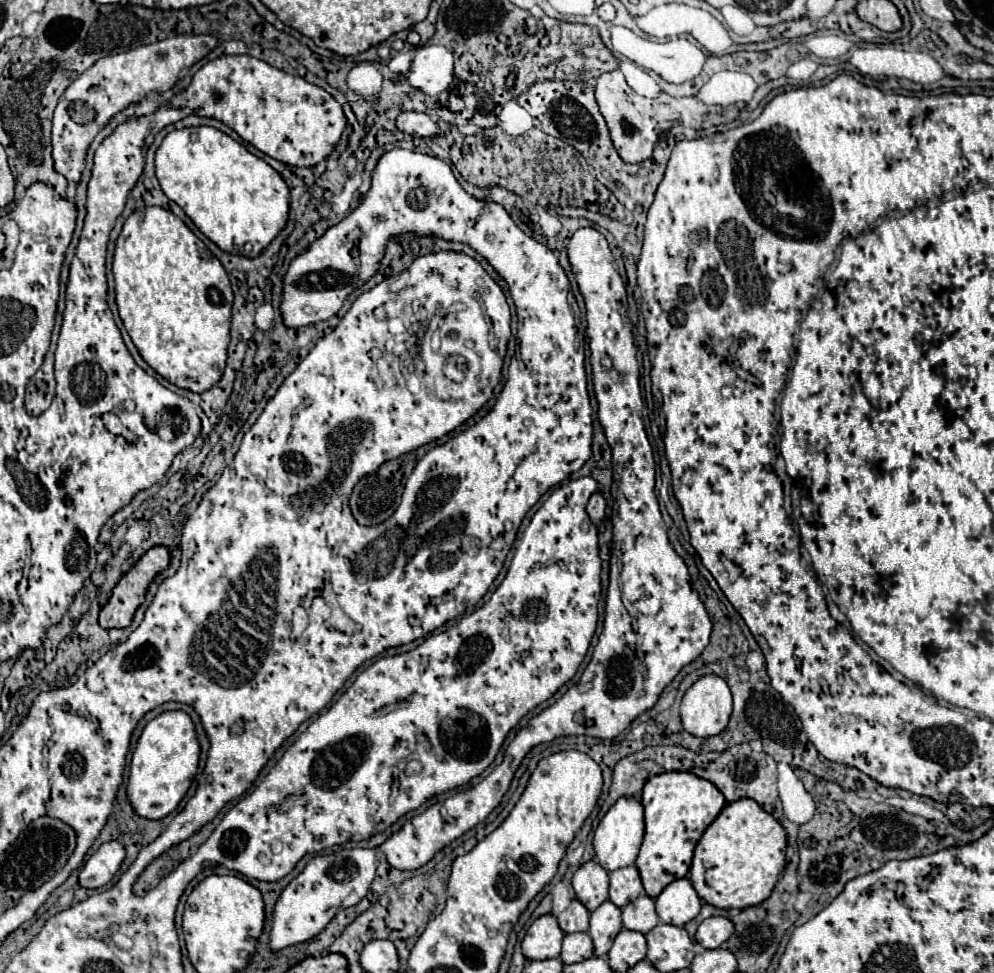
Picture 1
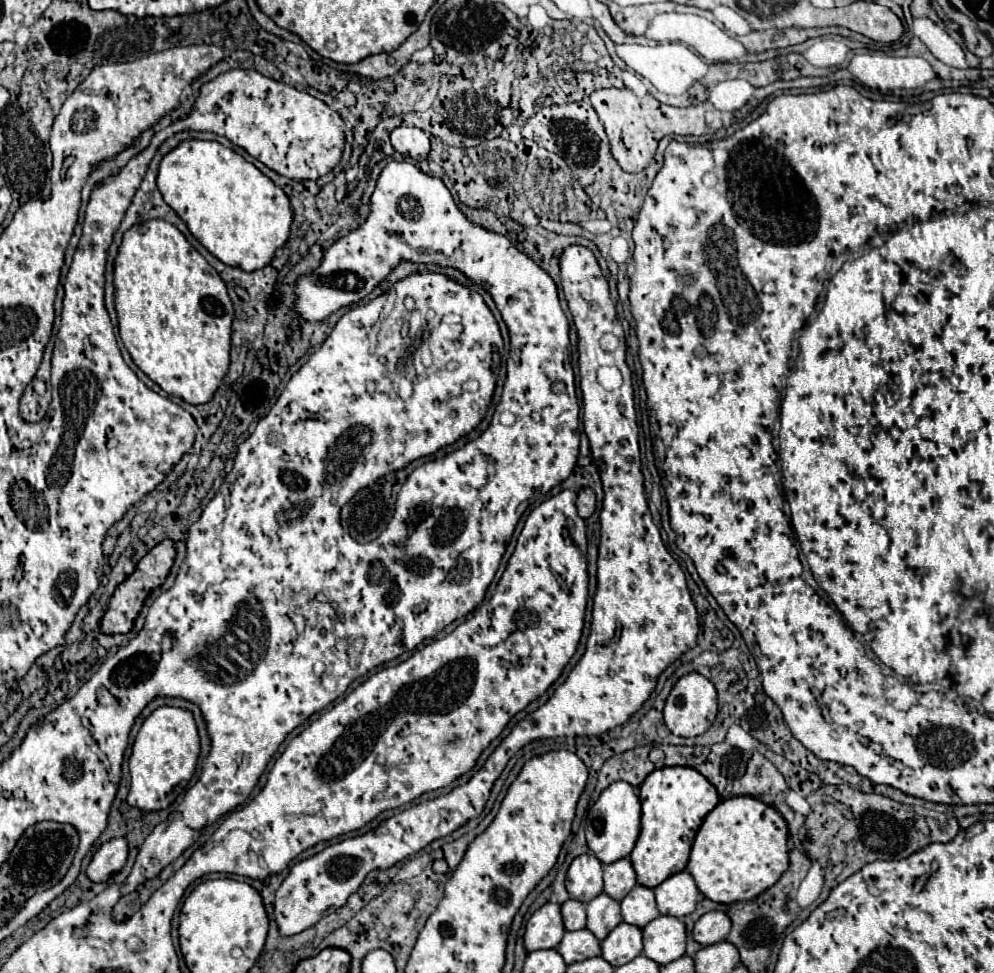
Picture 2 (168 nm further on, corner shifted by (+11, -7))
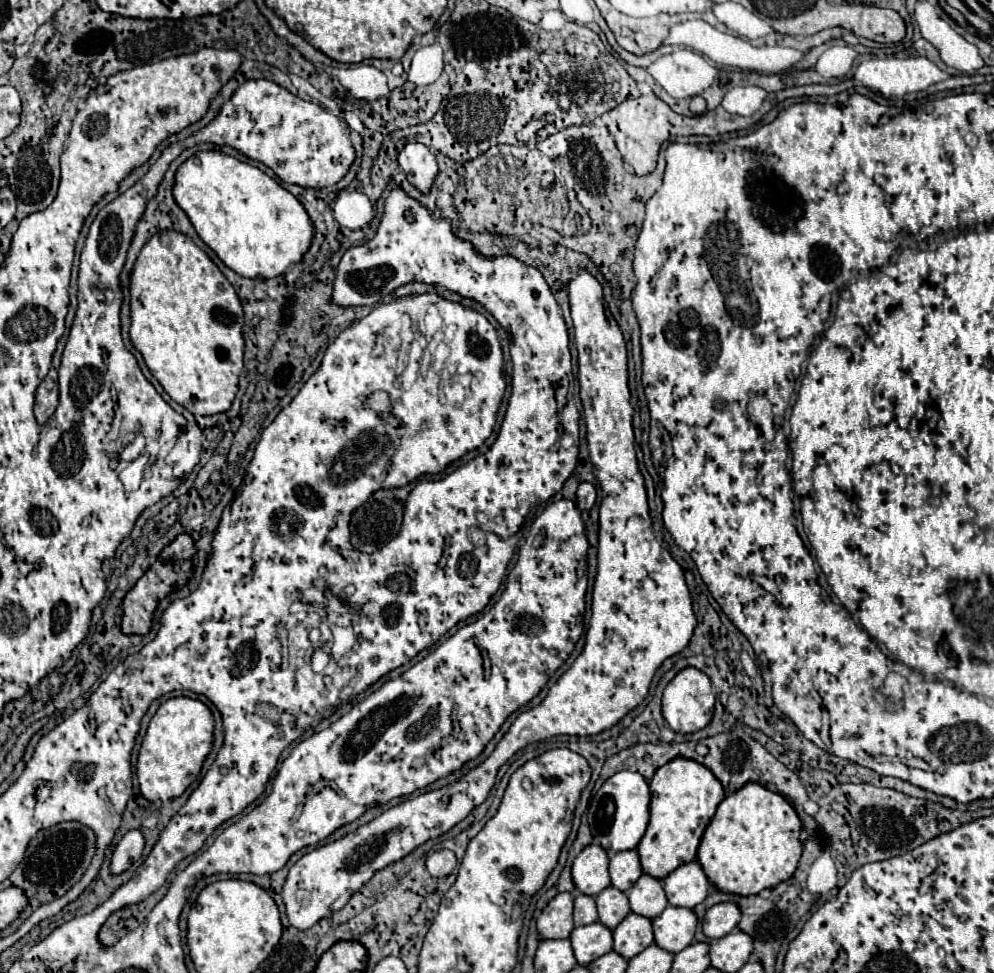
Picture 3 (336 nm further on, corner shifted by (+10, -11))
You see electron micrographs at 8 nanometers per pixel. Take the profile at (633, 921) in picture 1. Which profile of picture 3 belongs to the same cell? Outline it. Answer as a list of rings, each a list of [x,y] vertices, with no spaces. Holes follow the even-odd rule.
[[[641,875],[629,889],[629,903],[633,913],[653,919],[655,915],[659,915],[659,911],[663,911],[663,907],[667,907],[663,881],[651,875]]]

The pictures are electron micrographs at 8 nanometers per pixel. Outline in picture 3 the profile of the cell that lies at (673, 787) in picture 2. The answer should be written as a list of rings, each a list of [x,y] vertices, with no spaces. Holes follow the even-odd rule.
[[[677,757],[659,767],[649,781],[651,785],[651,821],[639,841],[639,857],[643,873],[665,879],[679,865],[695,859],[703,831],[707,829],[717,805],[723,801],[725,791],[719,779],[701,763]]]

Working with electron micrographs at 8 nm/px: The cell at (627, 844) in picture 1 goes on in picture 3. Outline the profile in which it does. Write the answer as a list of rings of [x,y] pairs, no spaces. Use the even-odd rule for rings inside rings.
[[[619,771],[613,777],[609,777],[595,793],[587,809],[587,821],[593,833],[593,843],[601,845],[609,853],[635,849],[641,837],[645,835],[649,823],[649,801],[651,801],[649,783],[641,773]]]

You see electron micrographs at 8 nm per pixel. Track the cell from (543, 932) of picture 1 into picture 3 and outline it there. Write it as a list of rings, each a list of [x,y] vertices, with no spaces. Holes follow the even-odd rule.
[[[557,893],[547,907],[543,909],[541,917],[537,919],[537,929],[541,939],[567,939],[573,925],[573,895],[571,893]]]

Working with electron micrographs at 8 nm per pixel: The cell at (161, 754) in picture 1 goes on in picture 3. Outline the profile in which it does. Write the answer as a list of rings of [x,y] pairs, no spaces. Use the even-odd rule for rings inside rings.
[[[167,699],[153,715],[137,757],[137,779],[145,799],[167,801],[179,797],[199,775],[205,757],[213,747],[213,713],[199,699]]]

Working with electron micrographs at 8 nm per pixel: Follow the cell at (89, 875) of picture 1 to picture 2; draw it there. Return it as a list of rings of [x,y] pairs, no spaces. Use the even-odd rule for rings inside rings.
[[[110,839],[104,843],[92,857],[86,875],[92,883],[106,883],[112,875],[116,875],[128,857],[126,839]]]

